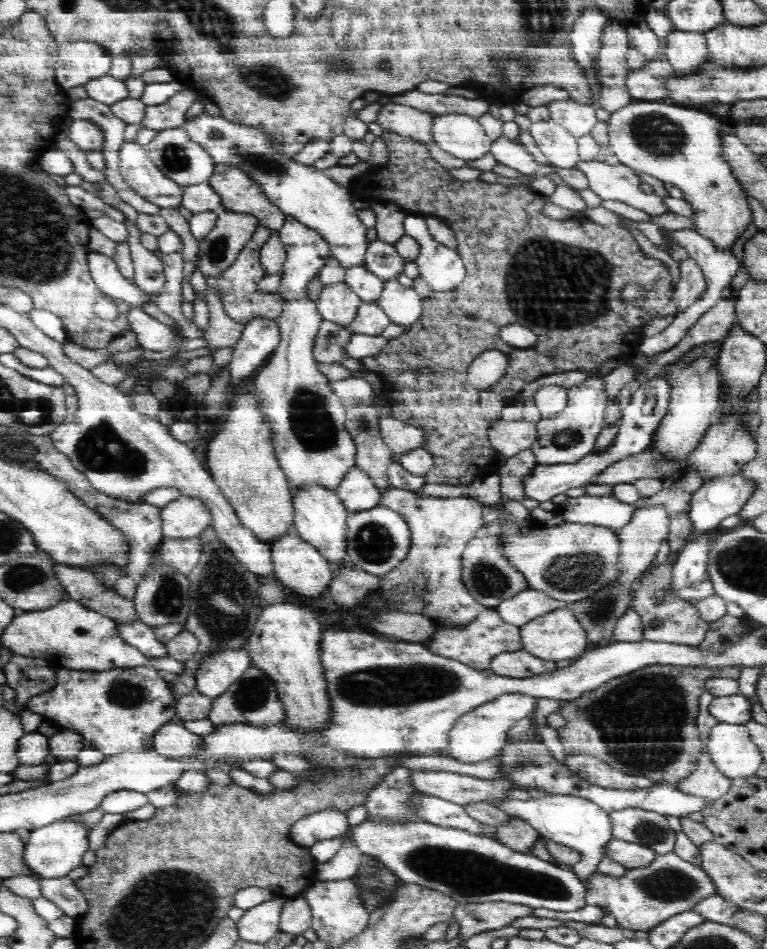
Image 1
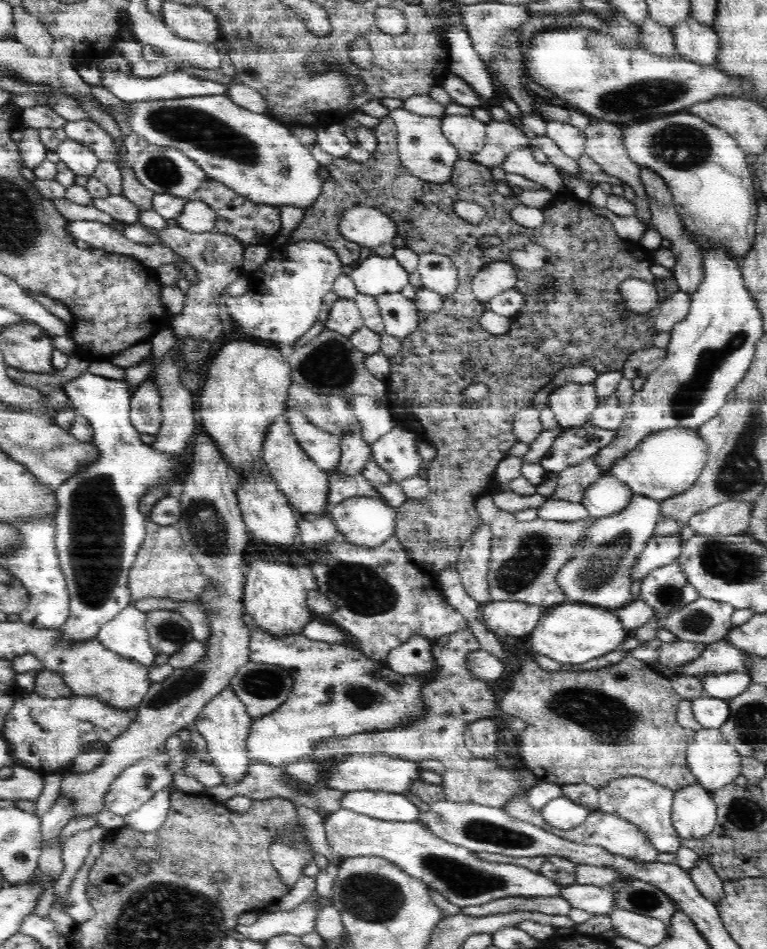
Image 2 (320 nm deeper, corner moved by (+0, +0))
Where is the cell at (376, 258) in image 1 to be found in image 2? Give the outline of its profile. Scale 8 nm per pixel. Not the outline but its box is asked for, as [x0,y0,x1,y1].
[350,255,410,296]

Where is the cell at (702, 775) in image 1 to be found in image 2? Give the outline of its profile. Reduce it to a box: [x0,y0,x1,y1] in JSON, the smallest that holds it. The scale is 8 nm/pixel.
[671,783,717,845]

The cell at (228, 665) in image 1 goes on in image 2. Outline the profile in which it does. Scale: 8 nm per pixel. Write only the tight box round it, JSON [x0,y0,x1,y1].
[193,686,252,786]

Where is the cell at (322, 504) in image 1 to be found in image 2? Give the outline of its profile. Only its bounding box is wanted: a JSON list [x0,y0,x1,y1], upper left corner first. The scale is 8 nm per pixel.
[262,412,330,516]

